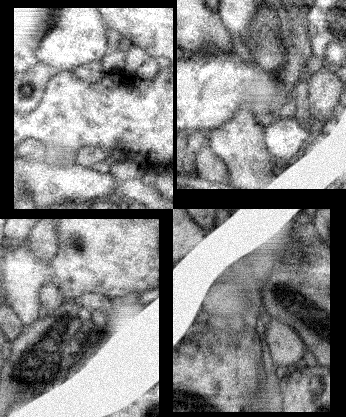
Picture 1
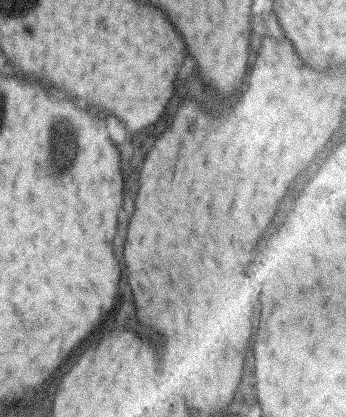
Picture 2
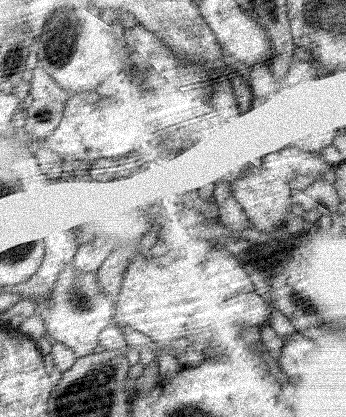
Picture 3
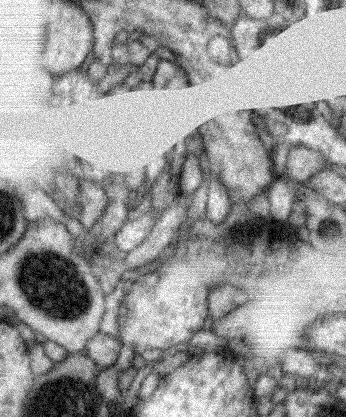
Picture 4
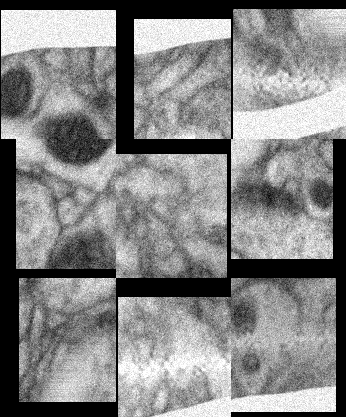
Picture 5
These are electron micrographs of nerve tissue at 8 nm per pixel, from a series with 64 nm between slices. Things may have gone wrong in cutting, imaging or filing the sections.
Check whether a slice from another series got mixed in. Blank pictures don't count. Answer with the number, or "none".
2

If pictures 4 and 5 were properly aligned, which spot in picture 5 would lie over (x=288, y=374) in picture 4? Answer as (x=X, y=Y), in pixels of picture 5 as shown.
(x=182, y=254)

